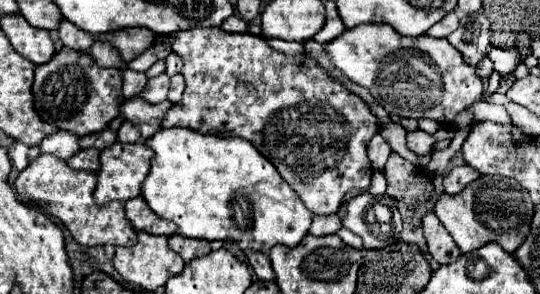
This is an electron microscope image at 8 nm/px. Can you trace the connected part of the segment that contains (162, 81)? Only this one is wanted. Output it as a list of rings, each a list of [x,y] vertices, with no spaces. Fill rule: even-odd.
[[[163,73],[147,81],[145,89],[141,91],[141,99],[145,99],[147,103],[161,103],[167,99],[167,91],[169,91],[169,77]]]

